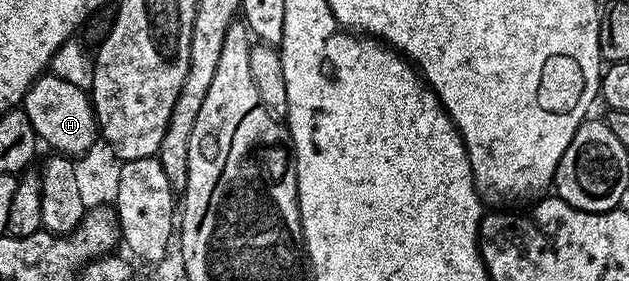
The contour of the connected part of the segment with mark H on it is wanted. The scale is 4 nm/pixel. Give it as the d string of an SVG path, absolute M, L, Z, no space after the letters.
M45 72L31 85L23 96L21 108L29 116L30 123L38 136L38 139L45 145L51 146L51 150L62 153L70 158L82 156L99 138L98 122L95 119L95 110L90 102L90 95L86 89L77 87L67 80L63 80L53 73Z

